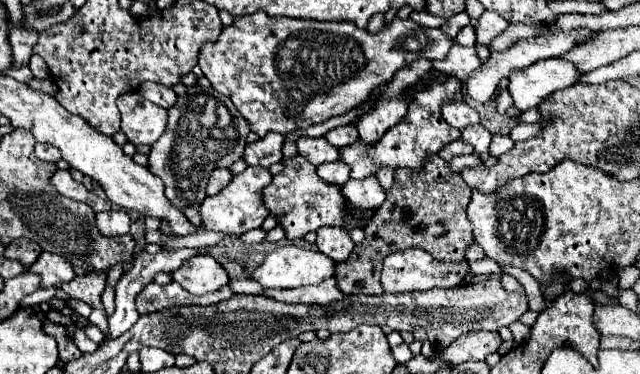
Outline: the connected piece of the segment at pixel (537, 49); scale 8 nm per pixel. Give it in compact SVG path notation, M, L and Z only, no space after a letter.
M573 30L573 32L569 32L569 34L563 34L563 32L559 34L559 32L555 32L555 34L549 34L549 36L537 36L537 38L521 40L521 42L517 42L513 48L509 48L509 50L505 50L505 52L493 52L487 64L483 64L479 70L473 70L473 72L469 74L467 84L465 84L465 92L467 92L467 96L469 96L471 100L485 104L485 102L489 102L489 100L493 98L493 92L495 92L499 80L501 80L501 78L507 78L513 70L521 70L521 68L525 68L525 66L537 62L537 60L543 60L543 58L557 58L559 54L565 54L567 50L571 50L577 42L587 40L591 34L593 34L591 30Z

